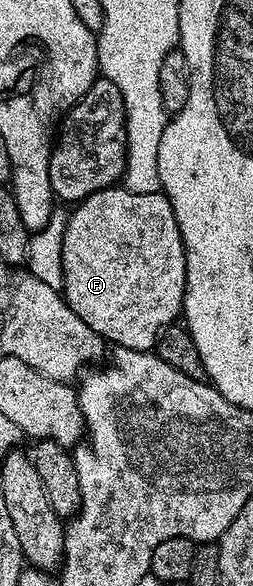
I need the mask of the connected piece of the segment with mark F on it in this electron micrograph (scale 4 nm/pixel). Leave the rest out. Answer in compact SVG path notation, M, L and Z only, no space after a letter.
M113 187L111 189L99 189L97 193L91 193L75 206L76 209L71 214L67 214L64 223L64 234L62 235L62 275L64 276L64 287L62 296L64 302L94 331L99 337L104 338L105 342L122 349L133 349L147 353L155 350L156 338L166 326L173 324L181 316L184 308L184 287L186 285L186 251L182 243L182 235L178 223L174 219L174 209L170 207L168 198L163 192L158 193L135 193L123 187Z

